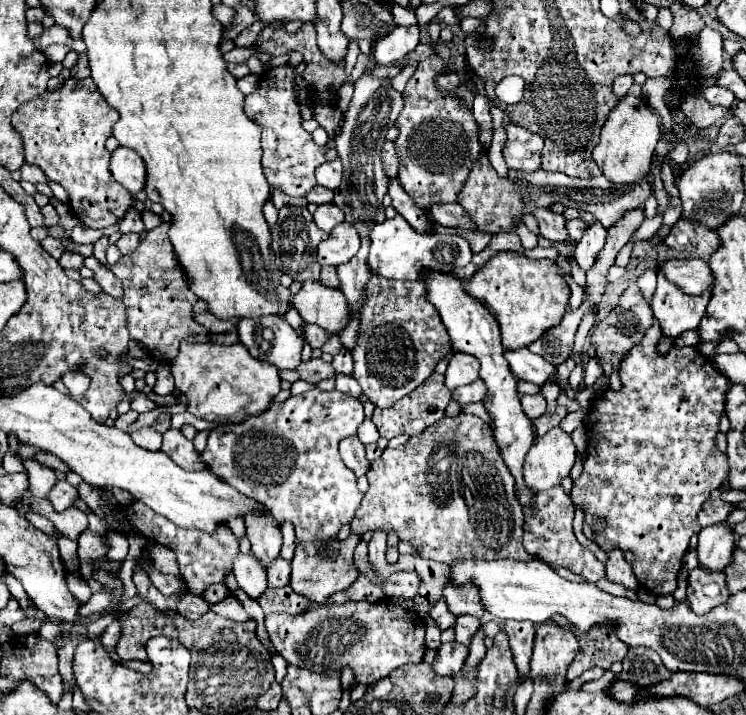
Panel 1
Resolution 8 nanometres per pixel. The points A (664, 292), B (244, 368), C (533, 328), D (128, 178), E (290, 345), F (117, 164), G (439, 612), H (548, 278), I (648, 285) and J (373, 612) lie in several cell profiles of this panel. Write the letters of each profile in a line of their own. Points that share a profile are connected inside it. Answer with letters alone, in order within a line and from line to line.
A
B
C H
D F
E
G
I
J

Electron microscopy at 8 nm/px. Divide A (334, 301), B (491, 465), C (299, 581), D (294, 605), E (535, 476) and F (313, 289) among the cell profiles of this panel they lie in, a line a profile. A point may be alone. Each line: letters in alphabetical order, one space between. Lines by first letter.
A F
B
C
D
E

